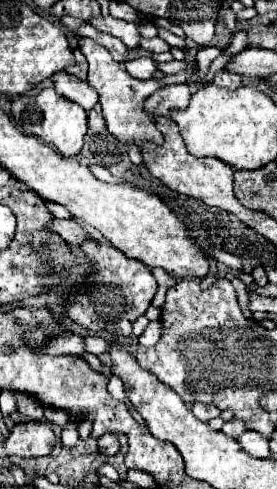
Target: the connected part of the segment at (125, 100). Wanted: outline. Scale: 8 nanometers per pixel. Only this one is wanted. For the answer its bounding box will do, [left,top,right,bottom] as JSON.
[79,38,195,144]

